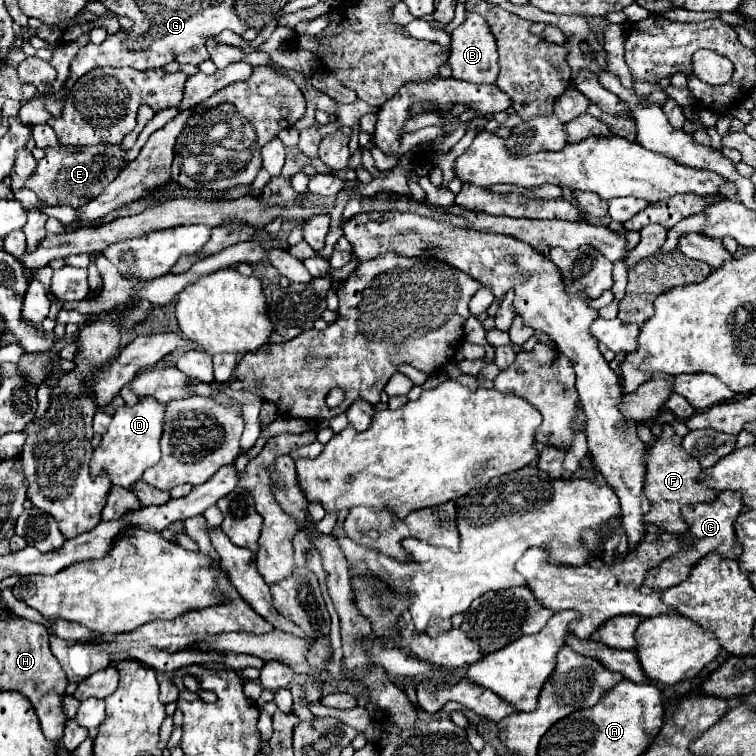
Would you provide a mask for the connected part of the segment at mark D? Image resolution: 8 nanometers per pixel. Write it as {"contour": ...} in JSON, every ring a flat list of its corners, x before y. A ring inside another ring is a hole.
{"contour":[[138,397,136,405,122,405,116,409,108,433,102,435,100,447,94,451,92,459,92,475,106,471,110,475,112,485,130,487,142,473,160,461,160,439,164,427,166,405,158,403,154,397]]}

